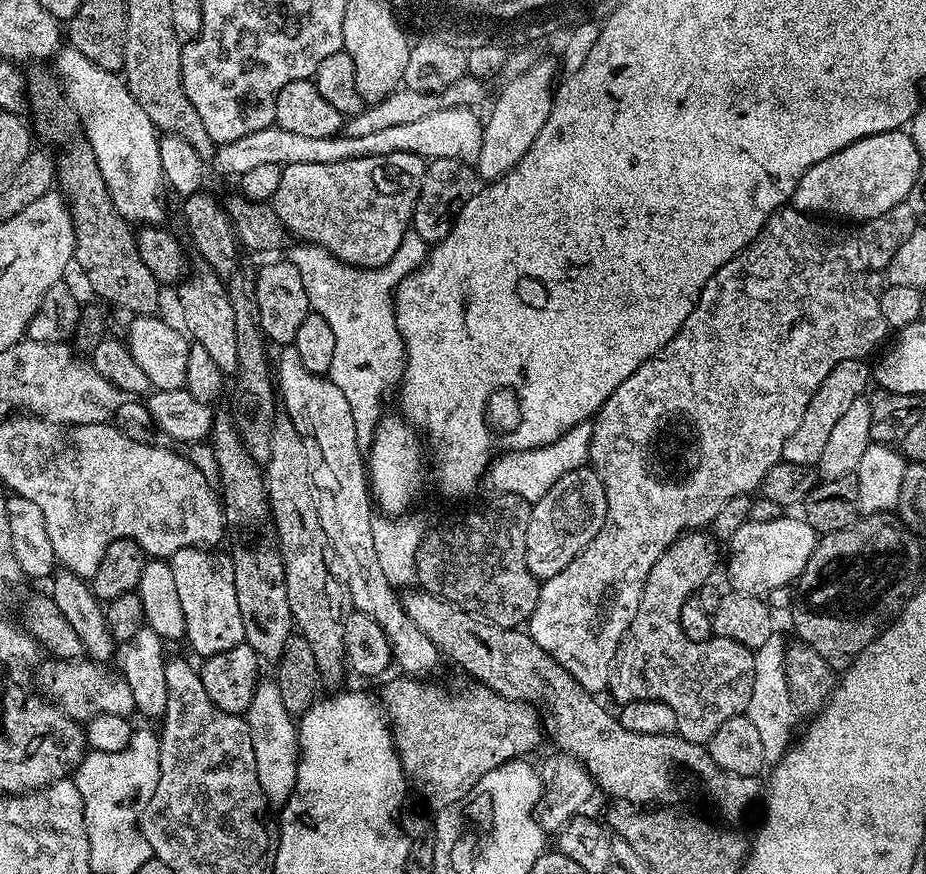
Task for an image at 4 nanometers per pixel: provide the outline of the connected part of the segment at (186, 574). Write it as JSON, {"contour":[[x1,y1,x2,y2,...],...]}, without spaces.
{"contour":[[183,548,170,557,174,570,174,583,178,589,178,599,182,601,182,614,186,618,184,640,200,658,222,654,222,650,230,650,244,643,242,630,242,613,238,610,238,594,234,594,234,566,231,555,215,556,215,551,202,548]]}

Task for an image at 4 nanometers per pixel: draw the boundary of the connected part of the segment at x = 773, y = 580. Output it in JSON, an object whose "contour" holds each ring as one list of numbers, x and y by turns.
{"contour":[[786,514,774,522,754,523,748,521,734,532,728,541,730,554,726,576,733,592,763,597,777,586,795,583,810,560,818,533,807,520,792,518]]}

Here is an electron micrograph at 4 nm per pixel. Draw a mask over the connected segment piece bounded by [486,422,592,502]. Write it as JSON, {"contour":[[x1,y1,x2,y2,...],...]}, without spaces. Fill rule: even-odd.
{"contour":[[585,422,574,426,569,432,564,432,553,444,548,444,545,448,497,455,486,473,486,480,496,487,497,493,509,492,518,494,518,498,526,498,529,502,538,501,546,494,546,490,550,490,550,486,554,486,554,482,558,482,558,478,589,463,591,437,592,424]]}

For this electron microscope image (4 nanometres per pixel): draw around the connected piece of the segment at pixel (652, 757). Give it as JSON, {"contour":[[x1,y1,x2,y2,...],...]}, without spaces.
{"contour":[[408,590,403,594,402,603,406,611,408,611,408,617,414,622,414,626,418,626,418,630,422,630,422,634,426,634,426,638,430,638,430,642,434,642,436,647,440,649,441,653,445,657,448,656,456,664,461,664,466,671,475,681,483,684,484,687,494,690,502,698,507,700,514,700,517,702,527,702,529,705,536,706,539,700,552,700,552,736,556,739,556,744,561,753,567,753,569,756,575,758,579,764,583,764,584,768,588,773,591,774,592,779,596,781,596,787,601,793,605,792,608,796,613,796,616,802,623,802,628,806,672,806,679,796,684,796,687,792,692,792,695,788,701,788,710,799,716,803,716,808,725,816,728,820,736,820,752,803,759,801,762,796,762,780,760,776,739,776,738,774,730,774,726,770,722,770,714,762,714,758,708,753,707,747,703,744,695,744,690,742,686,738,682,738,679,734,673,734,667,736,666,734,634,734,634,730,626,730,626,726,622,726,619,715,607,712,602,705,599,704,599,699,593,698,589,693,583,691,579,684,568,675,568,671,562,667,562,665,556,663,556,659,553,656,548,656,540,646,538,642,534,642,531,636,528,635,527,631,521,630,520,628,499,628,495,622,489,622,471,612,462,610,458,605,451,604,448,600,444,600,441,596,436,596,434,593,427,590]]}

